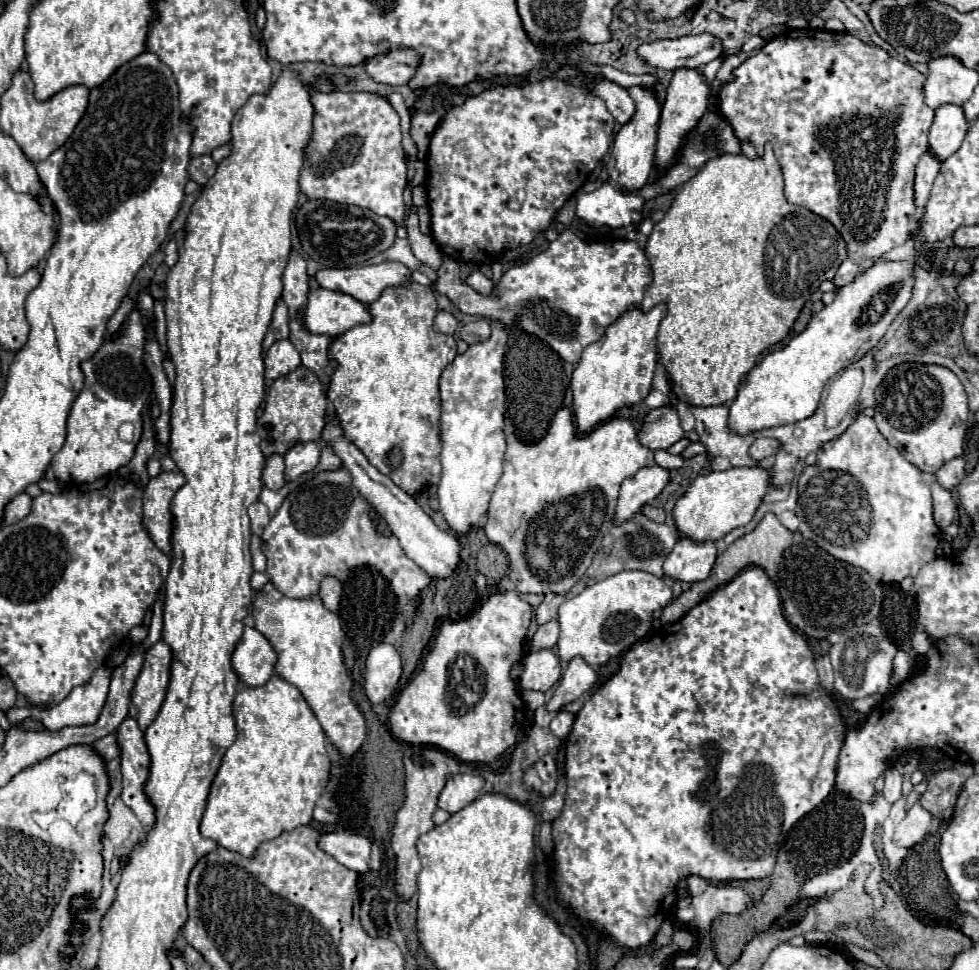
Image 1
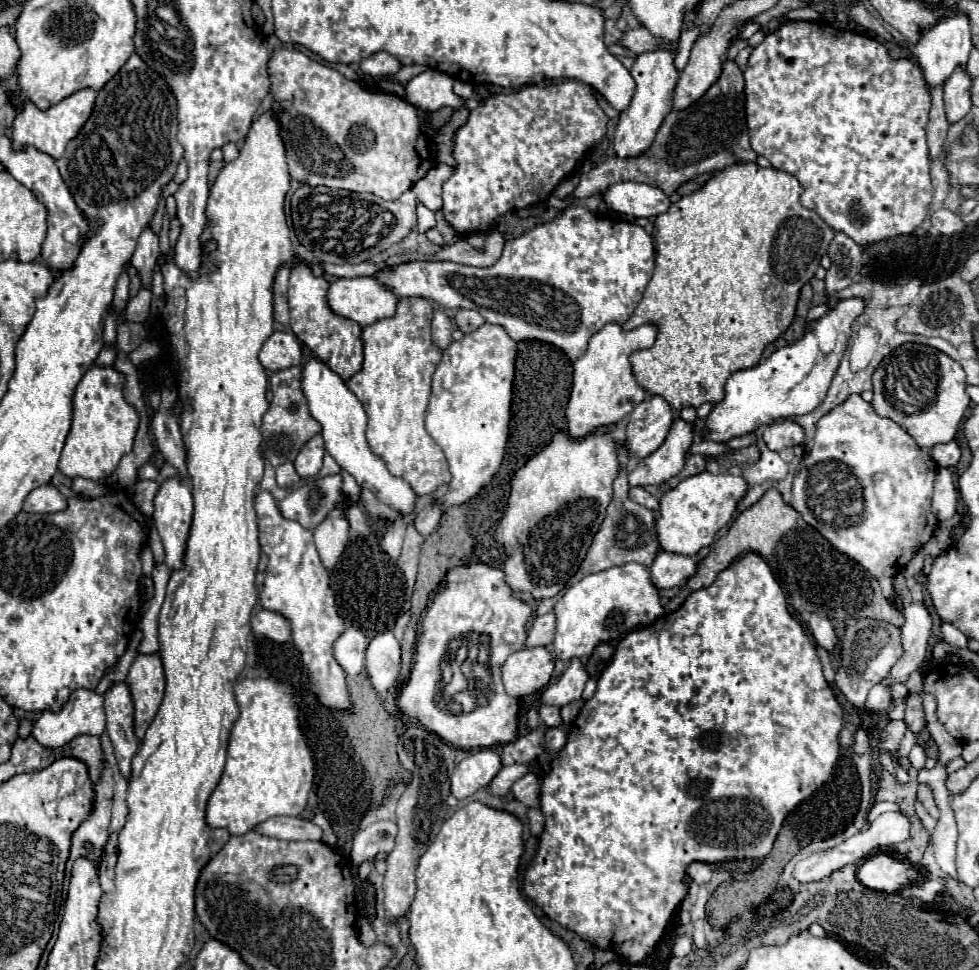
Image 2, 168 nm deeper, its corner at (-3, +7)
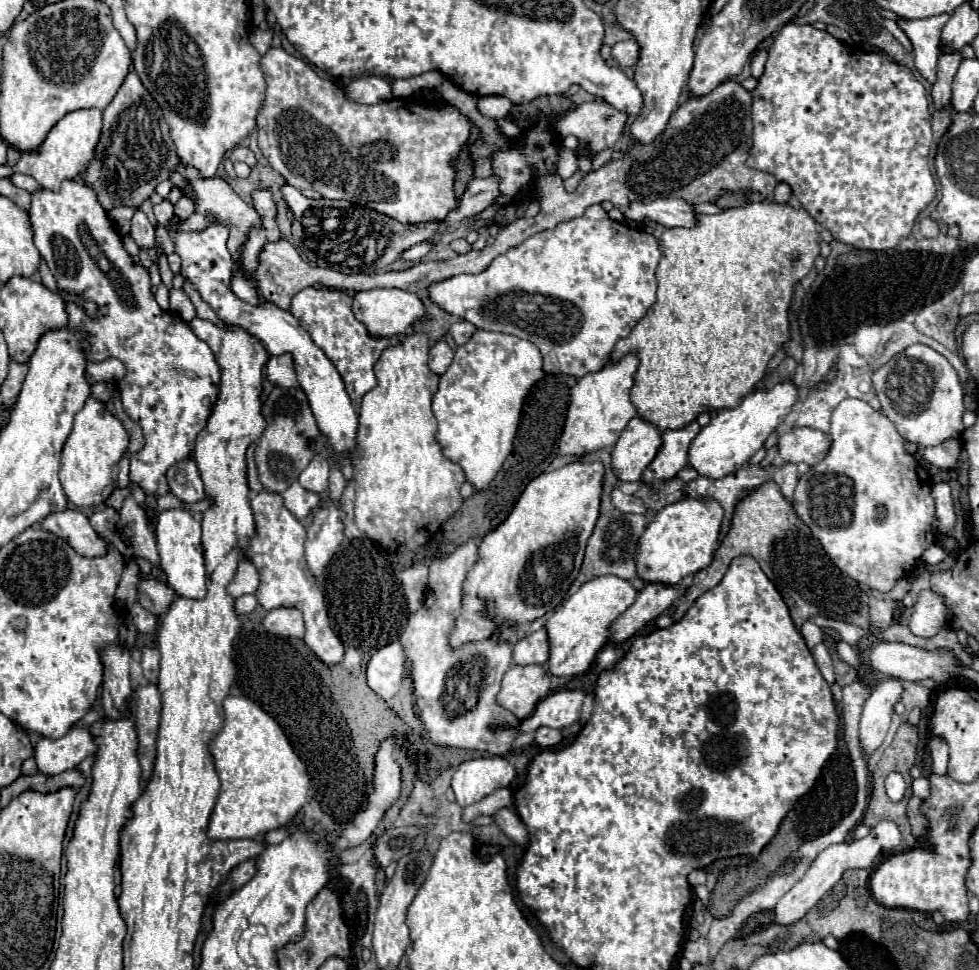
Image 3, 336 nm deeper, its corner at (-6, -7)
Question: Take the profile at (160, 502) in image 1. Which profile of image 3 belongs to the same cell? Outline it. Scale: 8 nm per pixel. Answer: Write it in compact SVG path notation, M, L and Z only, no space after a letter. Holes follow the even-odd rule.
M166 510L158 514L156 526L160 566L166 574L168 584L178 596L202 600L206 596L206 568L204 568L204 548L200 542L200 522L188 510Z

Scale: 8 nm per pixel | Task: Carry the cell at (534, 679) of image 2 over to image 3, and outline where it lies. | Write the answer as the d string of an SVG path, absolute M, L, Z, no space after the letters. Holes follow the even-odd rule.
M512 666L502 678L496 702L516 718L526 718L550 690L550 672L544 666Z

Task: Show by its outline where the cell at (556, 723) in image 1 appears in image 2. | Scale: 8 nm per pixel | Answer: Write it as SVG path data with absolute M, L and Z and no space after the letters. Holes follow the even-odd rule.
M541 706L541 708L539 708L539 716L541 716L541 720L543 720L543 724L545 724L547 728L555 728L555 726L561 726L561 724L563 724L561 710L559 710L559 708Z

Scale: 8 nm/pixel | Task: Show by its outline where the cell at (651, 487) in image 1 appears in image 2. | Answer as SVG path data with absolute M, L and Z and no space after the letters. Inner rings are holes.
M675 418L665 442L647 458L641 460L639 468L629 472L629 486L651 486L661 484L679 474L685 464L685 454L693 442L693 424Z

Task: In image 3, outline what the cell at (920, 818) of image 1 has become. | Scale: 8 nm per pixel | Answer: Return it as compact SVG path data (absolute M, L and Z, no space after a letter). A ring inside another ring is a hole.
M880 822L876 824L870 834L862 840L854 840L854 842L842 842L842 844L832 844L828 846L824 852L820 852L816 856L816 860L810 864L810 868L806 870L804 878L800 882L796 882L792 886L790 892L786 892L778 904L774 906L774 924L782 924L782 926L788 926L788 924L796 924L800 918L806 916L806 912L842 878L844 870L850 870L850 868L868 868L868 866L874 866L884 852L892 852L898 844L900 844L902 836L900 836L900 830L894 822Z

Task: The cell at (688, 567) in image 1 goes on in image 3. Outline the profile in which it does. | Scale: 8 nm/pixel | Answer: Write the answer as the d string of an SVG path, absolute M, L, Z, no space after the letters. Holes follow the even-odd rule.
M646 584L640 592L636 602L620 614L610 624L610 644L620 644L632 638L640 628L648 622L656 620L670 604L680 596L678 586L662 586L662 584Z

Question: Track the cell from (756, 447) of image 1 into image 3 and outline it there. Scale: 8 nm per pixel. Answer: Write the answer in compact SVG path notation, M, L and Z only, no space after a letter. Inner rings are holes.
M796 428L794 432L788 432L788 434L782 434L780 440L778 440L778 448L780 448L780 456L784 462L806 462L810 466L818 464L820 460L824 460L824 456L828 454L830 450L830 436L820 432L820 430L814 430L814 428Z

